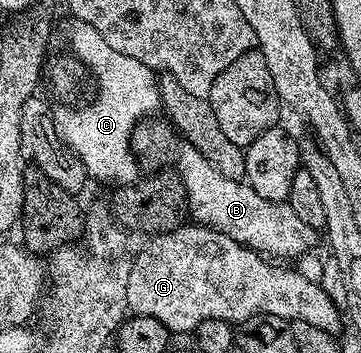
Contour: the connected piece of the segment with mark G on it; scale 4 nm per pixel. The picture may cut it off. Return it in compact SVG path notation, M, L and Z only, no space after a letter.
M181 223L168 233L150 236L145 250L132 258L127 282L128 312L133 315L147 315L159 319L174 334L192 334L203 319L223 319L240 323L262 313L279 315L287 322L306 321L323 331L340 334L343 313L335 304L329 292L320 283L307 279L296 268L284 269L284 264L266 259L256 249L240 245L235 239L210 229L208 225Z

